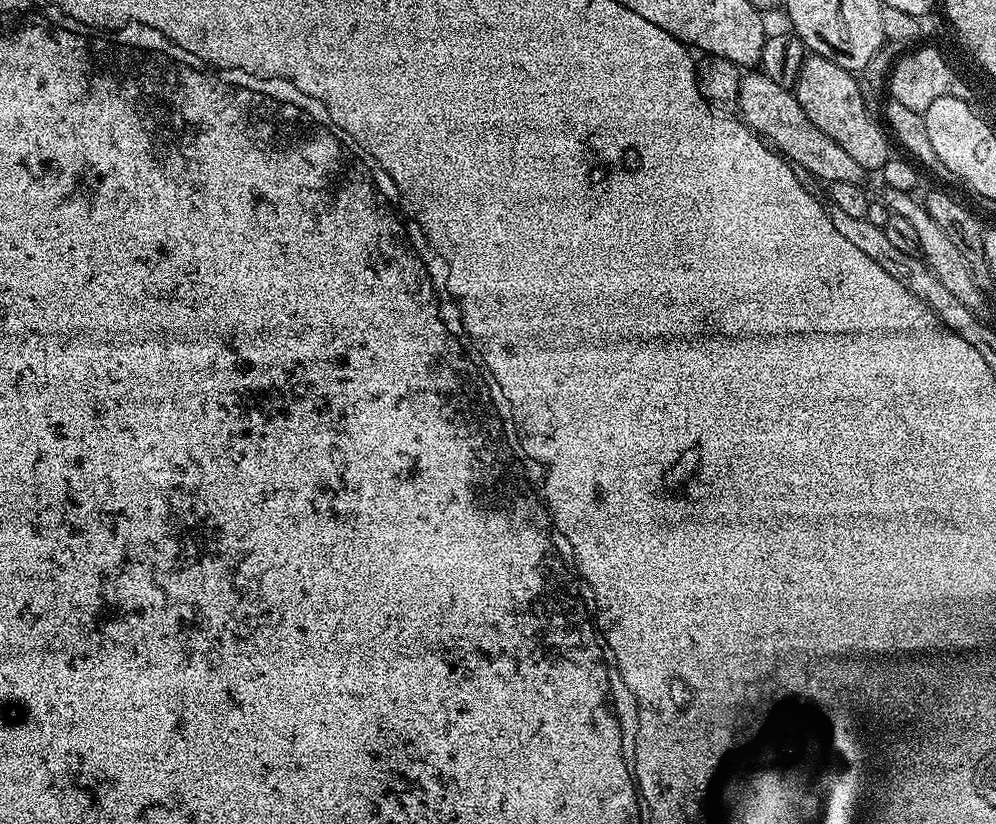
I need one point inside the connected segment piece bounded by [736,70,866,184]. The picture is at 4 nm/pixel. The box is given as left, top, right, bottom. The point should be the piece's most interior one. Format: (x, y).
(773, 112)

